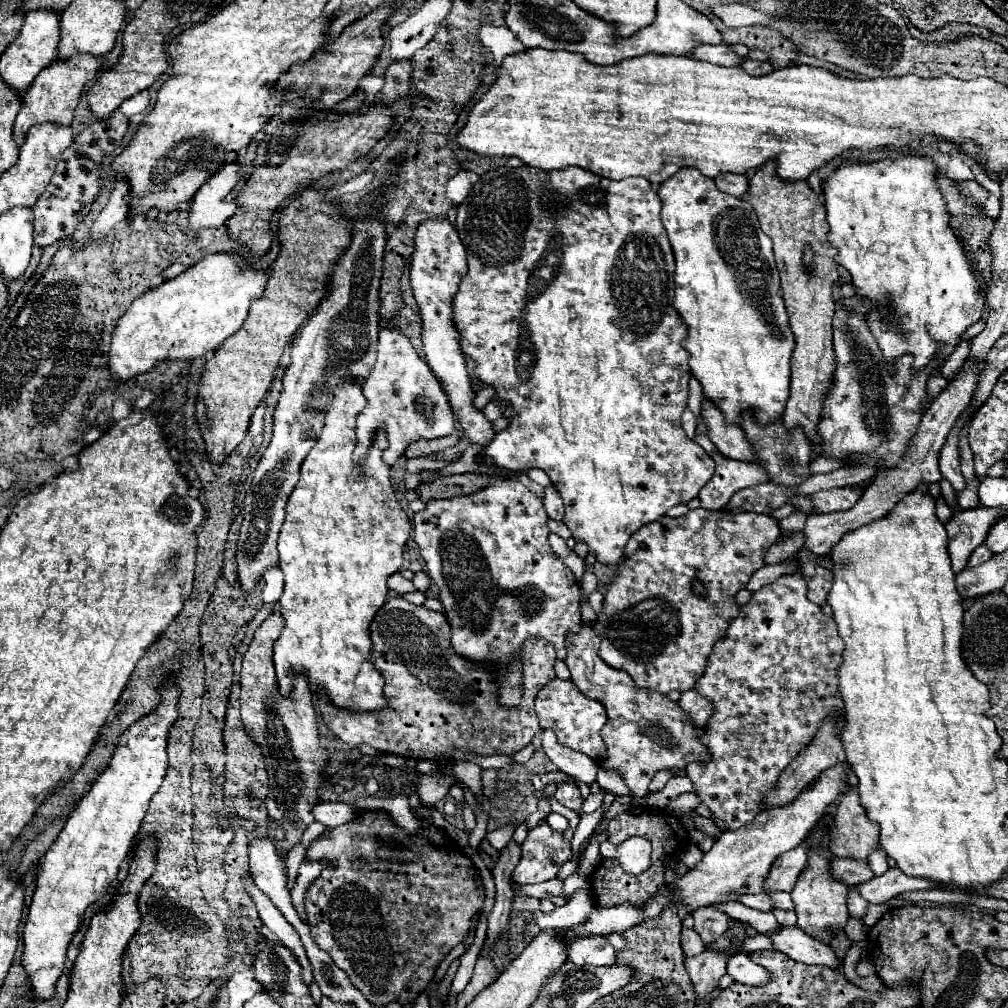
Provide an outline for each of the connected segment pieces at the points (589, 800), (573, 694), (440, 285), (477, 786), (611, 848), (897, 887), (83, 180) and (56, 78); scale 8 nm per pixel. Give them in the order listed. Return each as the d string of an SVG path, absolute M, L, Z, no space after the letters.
M597 792L597 794L589 794L583 802L583 812L585 814L591 814L595 812L601 804L603 804L603 798L605 798L605 792Z
M551 680L535 700L537 716L541 722L541 728L551 728L559 740L559 744L579 750L587 754L593 760L605 760L605 742L601 740L601 728L605 726L605 708L597 704L597 700L589 700L587 696L581 696L577 688L573 688L571 680Z
M427 220L425 224L421 224L421 228L417 228L415 254L411 260L411 286L423 320L423 350L435 376L443 382L443 390L447 392L451 410L459 418L463 434L473 444L481 444L485 448L493 440L495 432L483 412L473 408L475 394L471 390L471 380L465 368L465 356L459 346L459 332L453 328L451 322L451 296L457 294L457 286L461 282L461 276L465 274L465 268L465 248L449 220Z
M459 762L453 766L455 778L465 784L475 796L481 796L481 766L477 766L475 762Z
M639 836L631 837L619 846L606 840L600 844L599 856L617 858L625 872L641 874L645 872L645 868L649 868L649 862L651 862L651 844Z
M899 868L887 870L883 876L877 876L865 884L859 884L857 890L867 902L873 904L883 904L903 892L913 892L913 890L935 890L941 888L941 884L929 880L929 878L919 878L919 876L907 876Z
M117 110L111 116L99 118L91 126L87 126L75 138L75 142L63 152L63 156L57 164L57 172L53 174L53 180L49 182L49 188L45 188L45 192L39 196L37 204L33 206L35 244L37 246L45 248L49 244L55 244L57 240L71 236L75 232L79 220L83 220L89 214L91 204L95 202L95 198L99 196L101 186L103 186L101 170L99 170L101 162L105 156L113 154L121 146L121 140L125 136L127 128L129 128L129 118Z
M71 56L67 60L55 60L51 66L47 66L35 80L33 84L27 88L27 92L23 94L21 100L21 110L15 118L15 142L17 146L23 146L25 134L31 126L35 124L43 124L43 122L59 122L59 124L71 124L75 108L79 104L83 86L89 78L93 78L101 66L103 66L105 58L101 56Z

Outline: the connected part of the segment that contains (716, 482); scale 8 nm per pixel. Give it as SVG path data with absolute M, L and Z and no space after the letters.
M696 435L694 440L715 458L717 464L713 478L699 492L699 500L705 510L721 510L737 490L765 482L765 472L761 472L761 468L753 468L749 462L725 458L707 435Z

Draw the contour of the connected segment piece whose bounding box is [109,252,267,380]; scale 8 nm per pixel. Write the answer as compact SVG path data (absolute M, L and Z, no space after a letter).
M237 252L209 254L183 274L143 292L119 318L113 332L109 366L113 376L129 380L149 372L165 358L197 358L213 352L245 322L249 304L261 296L267 272L245 264Z

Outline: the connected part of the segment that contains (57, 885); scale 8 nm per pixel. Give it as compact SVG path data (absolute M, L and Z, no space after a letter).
M165 684L165 688L161 688L159 706L121 734L117 742L119 748L115 748L109 768L101 772L91 790L79 800L43 858L37 876L37 890L23 928L23 966L35 986L35 994L29 996L31 1000L53 996L55 982L63 972L67 946L81 924L81 916L87 906L103 898L103 892L111 888L111 882L117 880L121 862L133 850L141 820L145 818L149 802L159 790L169 768L167 738L169 728L175 724L173 720L179 718L177 700L179 690L173 684Z

